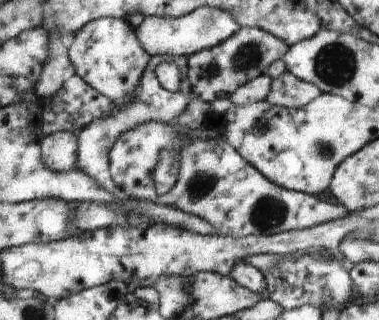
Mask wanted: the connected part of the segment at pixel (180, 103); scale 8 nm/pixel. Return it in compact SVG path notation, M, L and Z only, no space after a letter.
M154 56L149 61L148 67L145 69L144 75L141 77L141 83L133 95L128 98L122 106L113 105L112 113L105 118L95 119L90 125L85 126L77 132L77 167L86 175L94 178L98 185L105 188L111 194L123 197L121 187L113 181L112 174L109 172L109 153L116 144L117 139L129 129L138 127L142 122L155 121L163 124L176 121L177 117L189 105L192 97L192 86L189 84L186 75L181 77L181 88L174 93L170 93L163 87L157 78L157 65L165 59L173 59L173 56Z

